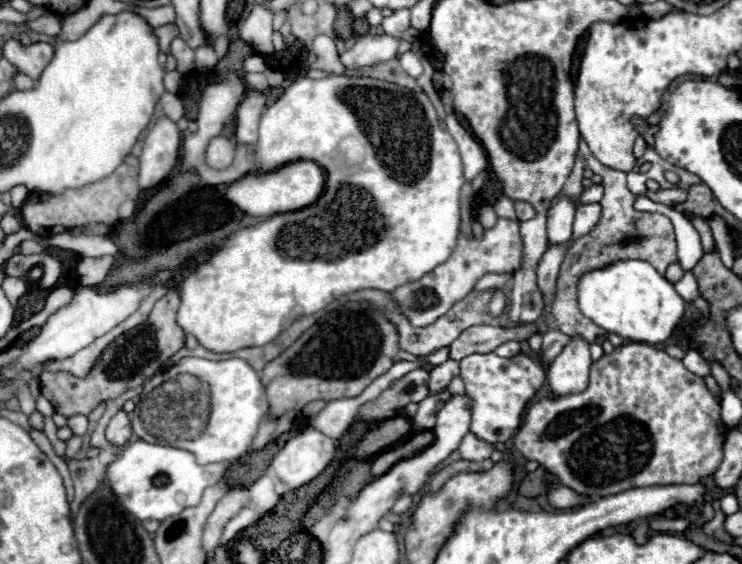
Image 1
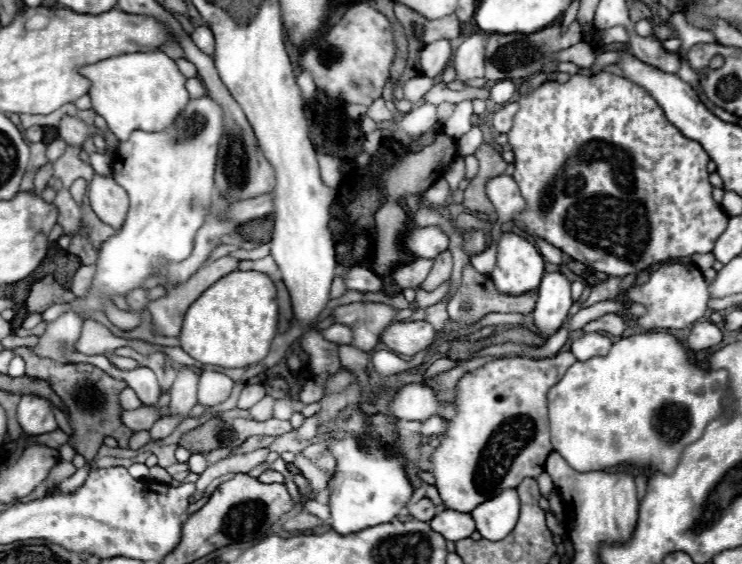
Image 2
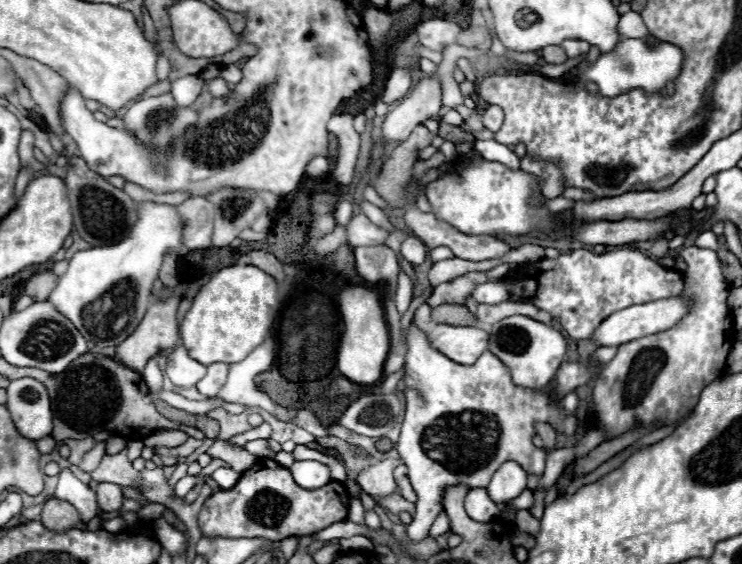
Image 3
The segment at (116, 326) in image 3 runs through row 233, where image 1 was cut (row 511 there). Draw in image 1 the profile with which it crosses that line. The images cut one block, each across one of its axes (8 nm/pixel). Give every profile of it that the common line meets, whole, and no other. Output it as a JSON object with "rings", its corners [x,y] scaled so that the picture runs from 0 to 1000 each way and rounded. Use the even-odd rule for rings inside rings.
{"rings":[[[190,752],[190,780],[181,780],[181,784],[175,784],[162,805],[159,805],[159,812],[146,826],[146,833],[143,833],[143,855],[148,858],[148,865],[154,865],[154,876],[159,879],[159,887],[164,887],[164,894],[167,894],[167,901],[173,904],[173,908],[181,908],[181,915],[186,915],[186,922],[199,922],[199,918],[205,918],[205,922],[224,922],[224,915],[237,915],[240,908],[245,908],[248,901],[256,901],[256,897],[261,897],[261,894],[267,894],[267,887],[272,883],[272,872],[283,862],[283,858],[291,858],[296,848],[299,848],[299,837],[305,837],[305,830],[307,830],[307,819],[305,823],[278,823],[278,826],[272,826],[272,823],[267,823],[264,819],[264,812],[261,812],[261,805],[259,801],[253,801],[253,798],[243,798],[243,794],[232,794],[232,791],[218,791],[214,784],[208,784],[202,780],[197,780],[197,777],[191,777],[191,752]]]}

